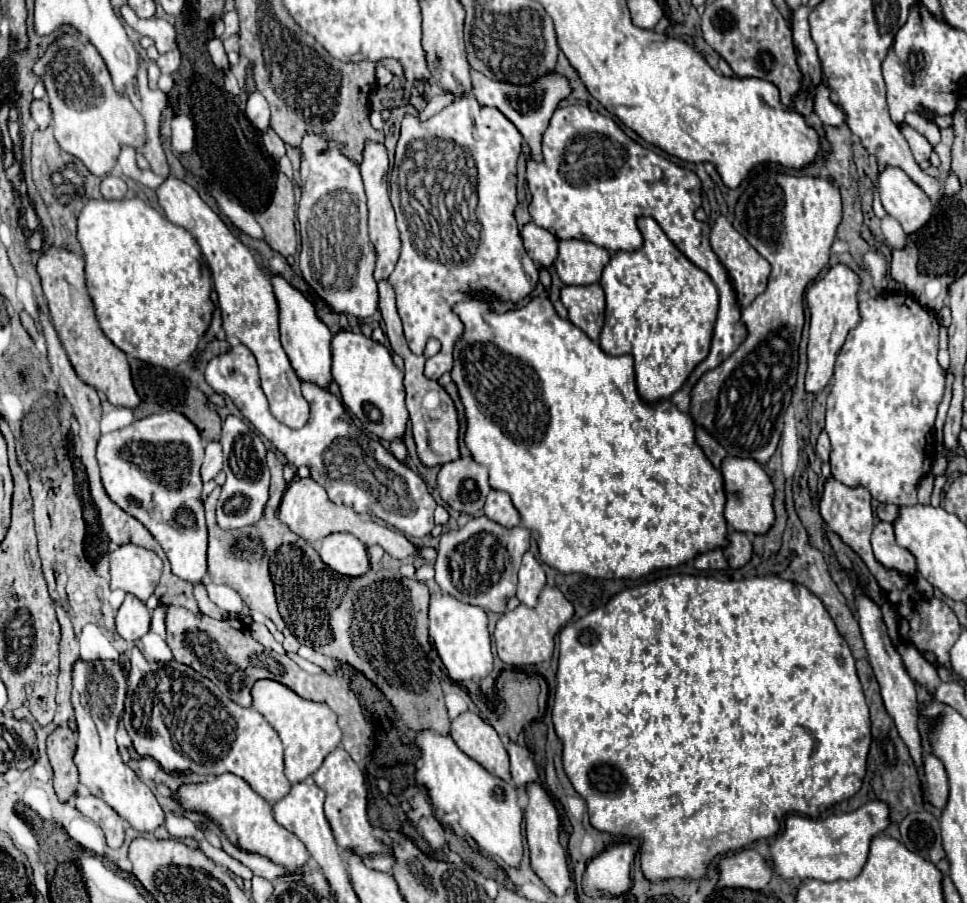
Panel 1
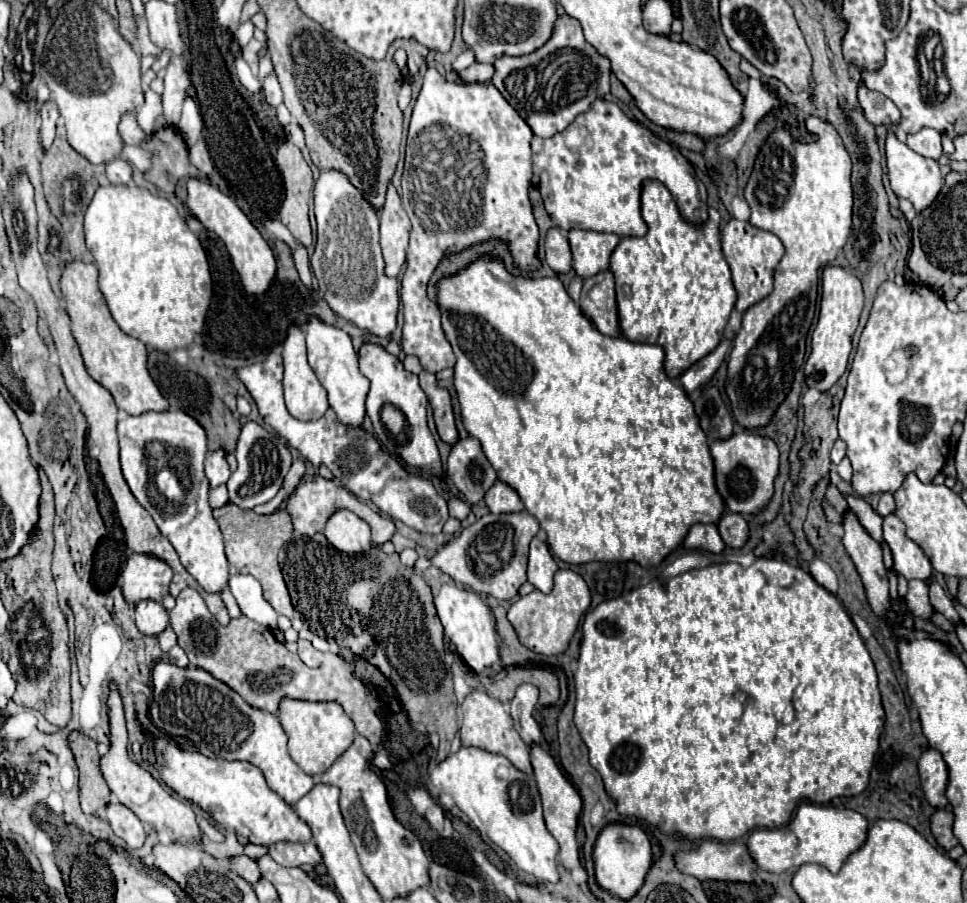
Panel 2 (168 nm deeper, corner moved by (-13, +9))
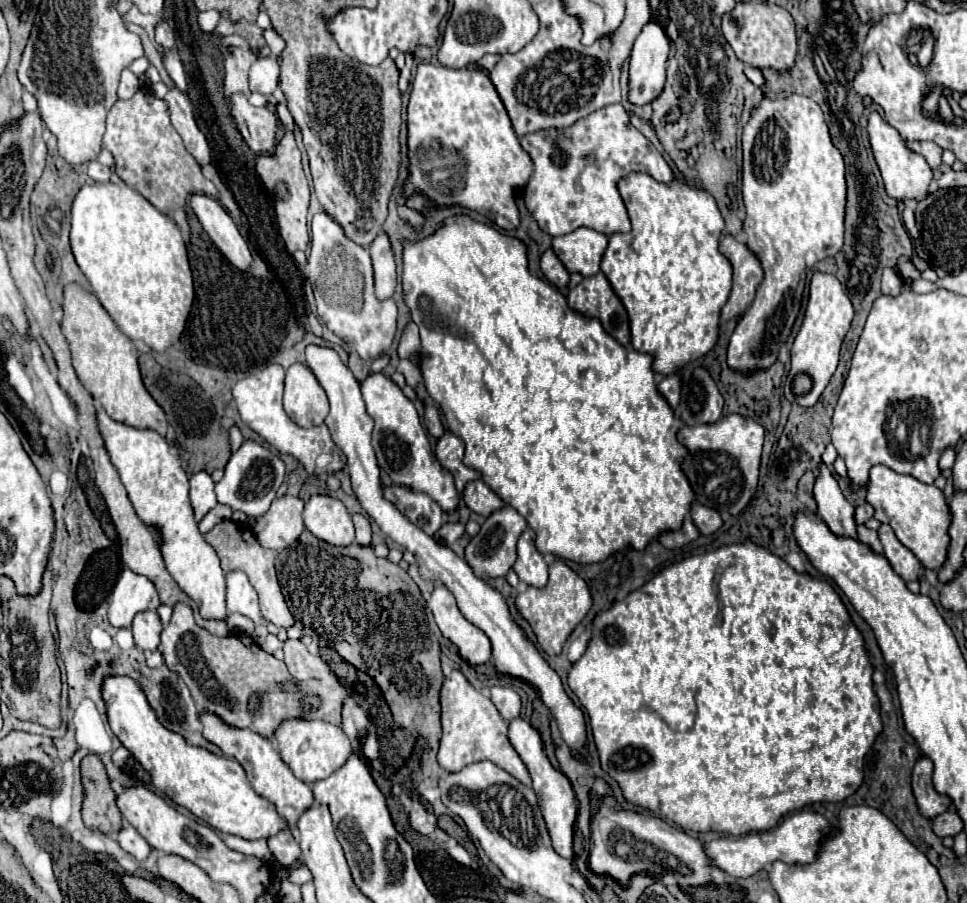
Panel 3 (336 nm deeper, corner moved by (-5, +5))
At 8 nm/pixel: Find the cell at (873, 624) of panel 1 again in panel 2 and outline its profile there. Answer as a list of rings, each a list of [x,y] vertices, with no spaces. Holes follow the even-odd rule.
[[[851,509],[843,513],[841,527],[845,531],[841,541],[859,571],[869,605],[879,617],[885,617],[885,611],[889,609],[889,579],[881,557],[881,545],[863,529]]]

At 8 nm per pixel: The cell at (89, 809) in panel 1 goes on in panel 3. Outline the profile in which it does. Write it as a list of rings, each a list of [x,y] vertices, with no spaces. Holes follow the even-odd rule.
[[[123,823],[121,829],[117,831],[117,843],[121,845],[121,849],[125,849],[127,853],[131,853],[139,861],[143,861],[149,855],[149,851],[151,851],[151,847],[147,845],[147,841],[129,823]]]

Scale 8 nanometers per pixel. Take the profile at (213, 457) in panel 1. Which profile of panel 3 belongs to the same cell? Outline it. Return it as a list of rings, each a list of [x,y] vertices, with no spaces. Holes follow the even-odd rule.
[[[199,471],[199,473],[191,475],[191,493],[189,495],[191,495],[191,505],[195,509],[197,521],[201,521],[201,517],[217,505],[213,487],[215,487],[215,483],[207,471]]]

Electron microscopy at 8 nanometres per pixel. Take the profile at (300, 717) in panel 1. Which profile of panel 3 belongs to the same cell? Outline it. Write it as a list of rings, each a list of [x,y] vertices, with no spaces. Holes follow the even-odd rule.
[[[297,717],[285,719],[275,731],[275,739],[279,745],[281,759],[291,767],[295,777],[299,777],[305,783],[313,783],[323,777],[329,777],[351,755],[351,741],[343,733],[343,729],[319,719],[317,721],[307,721]]]

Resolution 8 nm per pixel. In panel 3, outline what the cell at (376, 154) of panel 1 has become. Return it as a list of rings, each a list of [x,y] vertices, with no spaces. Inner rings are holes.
[[[381,231],[369,247],[375,271],[375,295],[379,299],[389,299],[395,291],[397,283],[397,265],[391,249],[391,239],[385,231]]]

